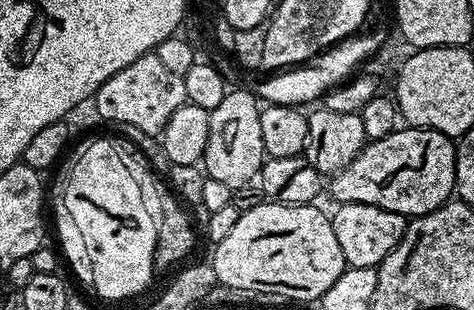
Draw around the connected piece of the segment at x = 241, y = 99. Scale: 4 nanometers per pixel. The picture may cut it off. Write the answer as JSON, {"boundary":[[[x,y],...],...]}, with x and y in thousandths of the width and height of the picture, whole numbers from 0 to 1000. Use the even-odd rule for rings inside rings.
{"boundary":[[[483,290],[477,313],[460,335],[460,352],[443,365],[443,455],[435,455],[435,494],[426,516],[428,548],[437,574],[468,584],[468,597],[485,597],[492,610],[521,603],[549,561],[549,535],[561,510],[553,468],[553,390],[549,387],[551,335],[530,290]]]}

